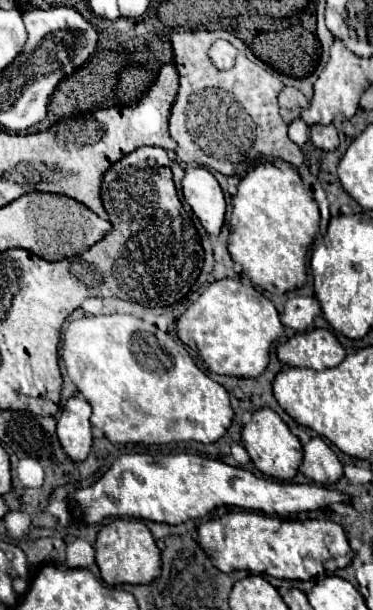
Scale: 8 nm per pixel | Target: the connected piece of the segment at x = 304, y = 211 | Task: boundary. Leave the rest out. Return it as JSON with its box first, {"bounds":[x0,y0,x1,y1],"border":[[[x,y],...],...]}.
{"bounds":[229,161,319,295],"border":[[[265,161],[241,179],[237,195],[233,197],[233,209],[229,217],[229,253],[231,259],[241,265],[241,271],[251,279],[253,285],[273,295],[283,295],[287,291],[303,287],[307,281],[307,251],[317,231],[319,207],[311,192],[303,187],[299,173],[291,165],[283,165],[281,169],[279,165]]]}

